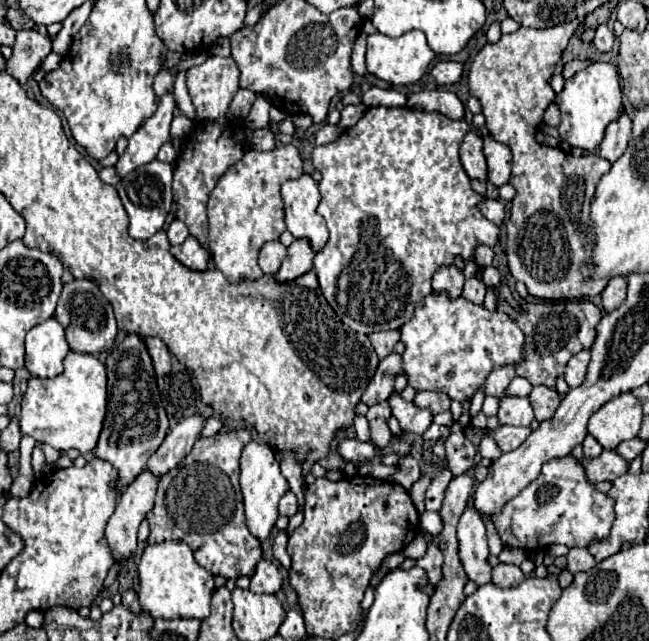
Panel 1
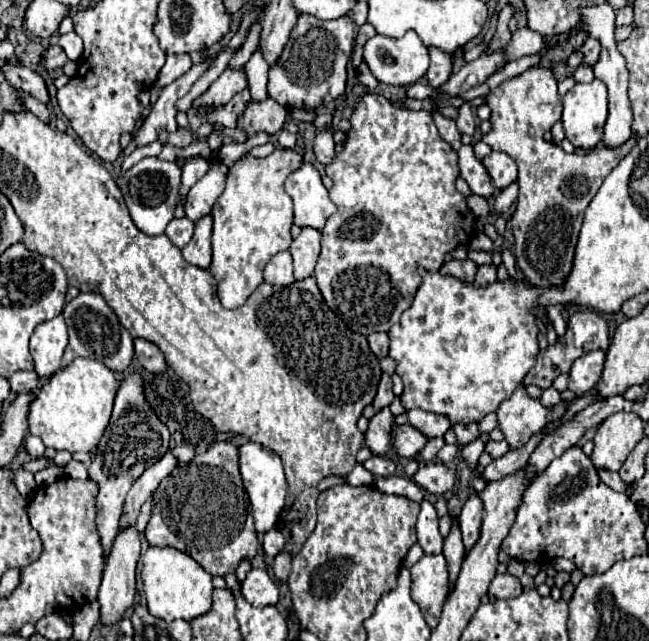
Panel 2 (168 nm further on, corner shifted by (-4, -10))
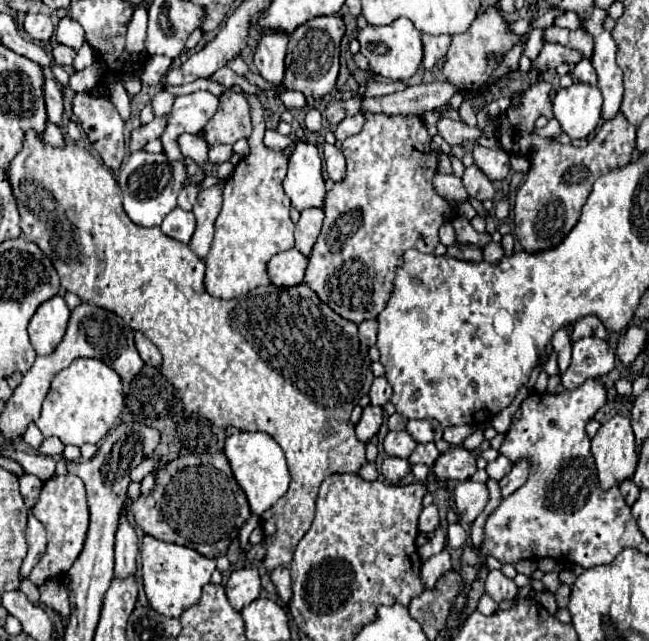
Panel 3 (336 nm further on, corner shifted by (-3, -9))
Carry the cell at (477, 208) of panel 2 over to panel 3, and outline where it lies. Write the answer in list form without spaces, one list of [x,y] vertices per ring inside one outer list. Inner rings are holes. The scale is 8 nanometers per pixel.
[[[437,173],[435,181],[433,181],[433,187],[447,201],[465,203],[469,199],[469,193],[465,191],[461,179],[455,177],[455,175],[441,175],[441,173]]]

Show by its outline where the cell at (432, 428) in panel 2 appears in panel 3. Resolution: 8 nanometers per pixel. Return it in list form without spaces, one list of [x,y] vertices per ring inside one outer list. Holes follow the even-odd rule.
[[[411,419],[407,431],[413,435],[417,443],[427,443],[427,441],[437,443],[443,437],[443,427],[435,419]]]

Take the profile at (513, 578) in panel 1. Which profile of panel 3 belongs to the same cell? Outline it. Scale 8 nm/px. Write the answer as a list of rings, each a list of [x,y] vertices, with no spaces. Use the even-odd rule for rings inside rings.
[[[489,571],[487,581],[485,581],[485,593],[493,601],[501,603],[505,599],[515,599],[517,593],[519,593],[519,587],[515,585],[513,579],[505,577],[501,571]]]

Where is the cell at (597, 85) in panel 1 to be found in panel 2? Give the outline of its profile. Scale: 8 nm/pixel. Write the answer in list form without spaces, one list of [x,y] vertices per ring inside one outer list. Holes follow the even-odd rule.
[[[600,80],[576,84],[562,98],[562,124],[566,138],[582,150],[592,150],[602,140],[608,116],[606,86]]]

